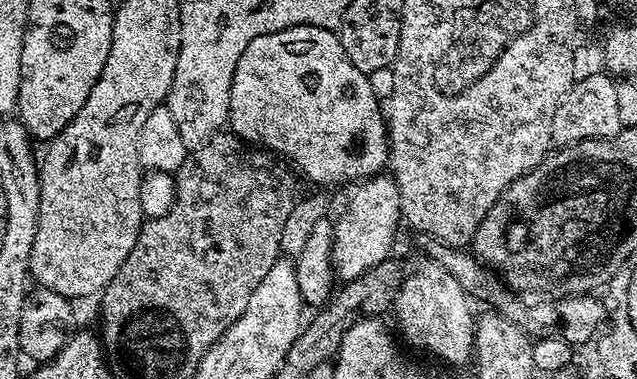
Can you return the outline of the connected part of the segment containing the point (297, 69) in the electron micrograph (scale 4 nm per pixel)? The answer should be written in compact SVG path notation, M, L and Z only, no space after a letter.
M295 25L270 35L258 35L258 39L250 39L246 51L242 51L242 59L238 59L238 67L234 67L227 124L241 141L255 143L287 159L320 185L340 185L343 181L360 183L377 176L383 170L380 168L383 165L385 168L390 161L382 101L376 98L376 89L368 81L371 81L369 74L358 71L346 59L346 51L342 51L340 38L333 30Z

